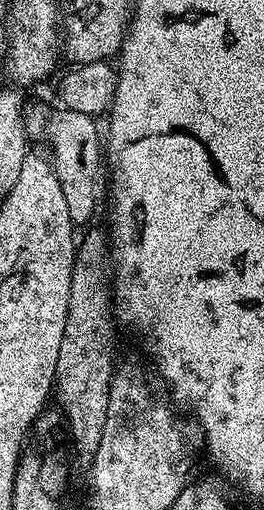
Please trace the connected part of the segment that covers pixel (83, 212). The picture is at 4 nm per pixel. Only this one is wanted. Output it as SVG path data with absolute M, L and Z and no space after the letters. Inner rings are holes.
M35 102L23 107L23 126L32 143L48 142L55 149L53 165L55 174L61 179L65 192L65 204L69 204L69 216L76 227L83 228L95 214L99 206L99 197L104 197L105 182L99 179L101 166L101 130L95 127L96 119L81 112L60 109L60 114L43 102ZM99 154L99 158L98 158Z

